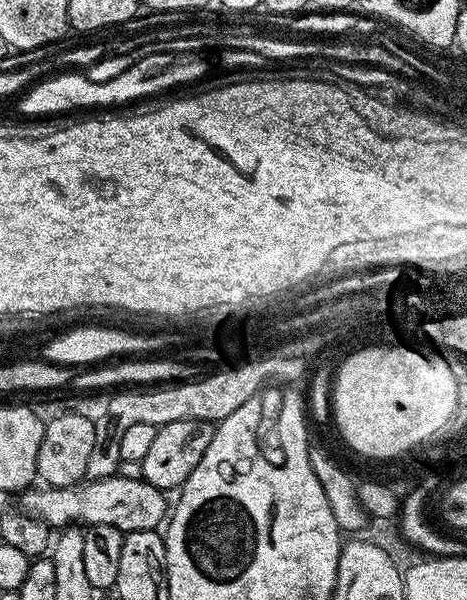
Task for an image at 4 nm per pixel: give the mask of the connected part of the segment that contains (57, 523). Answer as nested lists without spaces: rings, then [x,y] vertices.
[[[112,475],[107,480],[86,480],[72,488],[31,486],[21,493],[21,511],[40,518],[51,529],[67,526],[93,526],[103,524],[118,528],[124,534],[136,530],[158,530],[168,516],[167,493],[144,479],[133,480]]]

